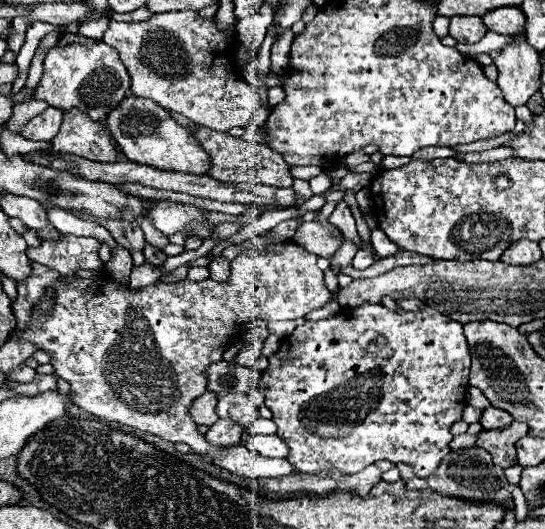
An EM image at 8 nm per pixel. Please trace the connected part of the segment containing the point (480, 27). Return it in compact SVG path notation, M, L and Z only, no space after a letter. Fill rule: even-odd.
M453 16L449 24L449 34L463 44L479 42L487 32L487 26L481 22L481 16Z

